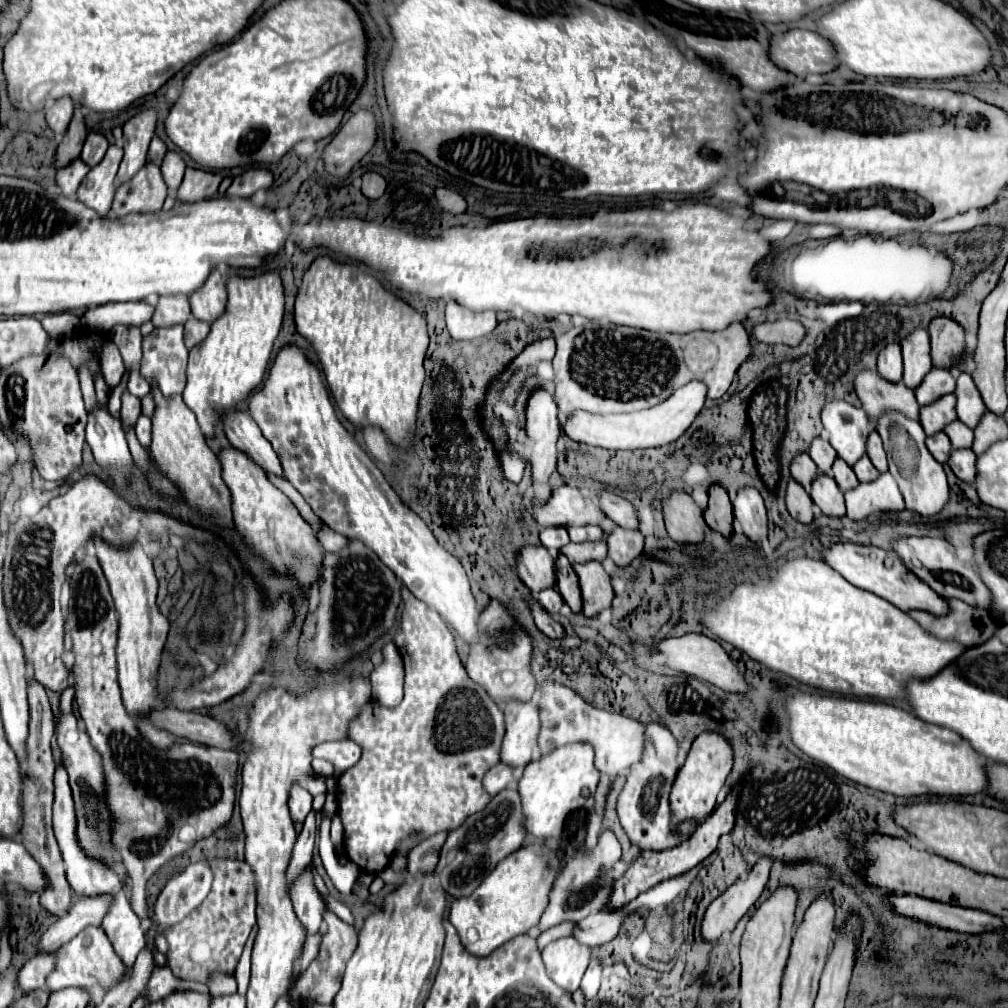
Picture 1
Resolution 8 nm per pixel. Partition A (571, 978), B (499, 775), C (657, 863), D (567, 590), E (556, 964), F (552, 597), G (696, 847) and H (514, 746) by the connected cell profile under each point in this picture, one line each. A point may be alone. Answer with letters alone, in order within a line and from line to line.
A E
B
C G
D
F
H

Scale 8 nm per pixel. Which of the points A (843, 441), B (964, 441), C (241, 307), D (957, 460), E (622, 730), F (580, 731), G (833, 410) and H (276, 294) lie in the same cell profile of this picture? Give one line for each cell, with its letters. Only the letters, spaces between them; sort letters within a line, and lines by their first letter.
A G
B
C H
D
E F

